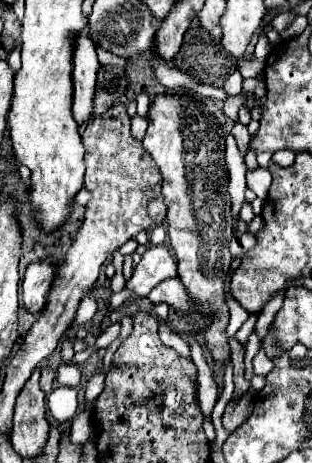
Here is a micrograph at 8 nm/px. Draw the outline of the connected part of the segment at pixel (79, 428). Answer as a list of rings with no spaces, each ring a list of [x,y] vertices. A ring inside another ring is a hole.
[[[82,410],[74,416],[72,426],[70,426],[70,438],[76,444],[84,444],[92,434],[92,412]]]

